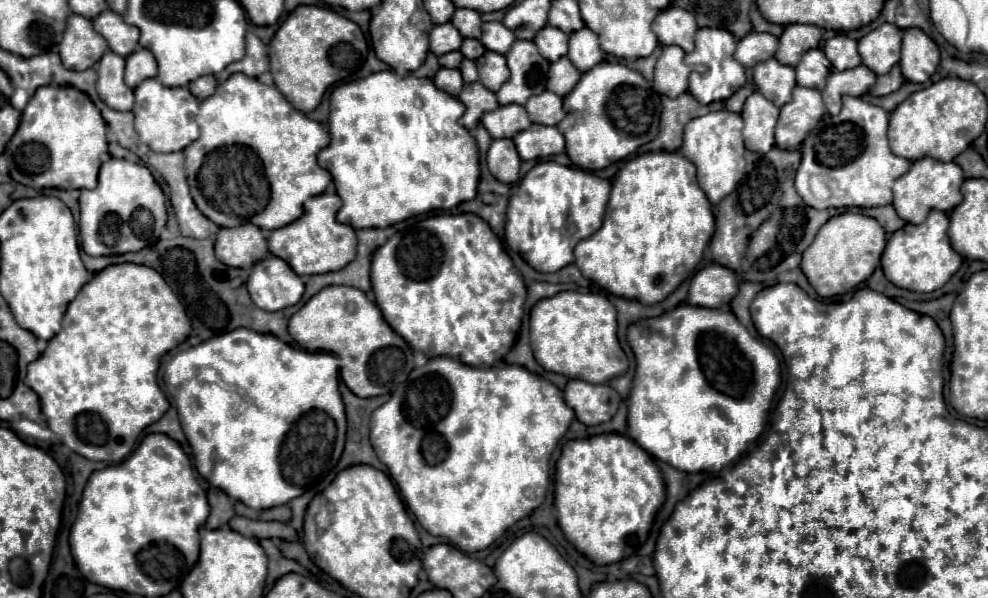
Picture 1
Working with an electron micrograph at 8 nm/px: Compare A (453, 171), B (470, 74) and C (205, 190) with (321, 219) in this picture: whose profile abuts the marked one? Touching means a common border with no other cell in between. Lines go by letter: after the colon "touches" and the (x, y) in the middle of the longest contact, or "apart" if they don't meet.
A: touches (339, 209)
B: apart
C: touches (299, 214)

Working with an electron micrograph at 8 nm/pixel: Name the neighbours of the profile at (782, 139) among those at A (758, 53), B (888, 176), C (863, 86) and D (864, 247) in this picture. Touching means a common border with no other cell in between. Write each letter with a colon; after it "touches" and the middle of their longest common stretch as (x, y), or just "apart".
A: apart
B: touches (813, 129)
C: touches (823, 102)
D: apart

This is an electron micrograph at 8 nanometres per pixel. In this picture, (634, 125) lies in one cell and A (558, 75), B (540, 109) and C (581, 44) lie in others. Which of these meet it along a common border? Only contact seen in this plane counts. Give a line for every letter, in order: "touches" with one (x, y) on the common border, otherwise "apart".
A: touches (574, 85)
B: touches (564, 111)
C: touches (593, 67)

